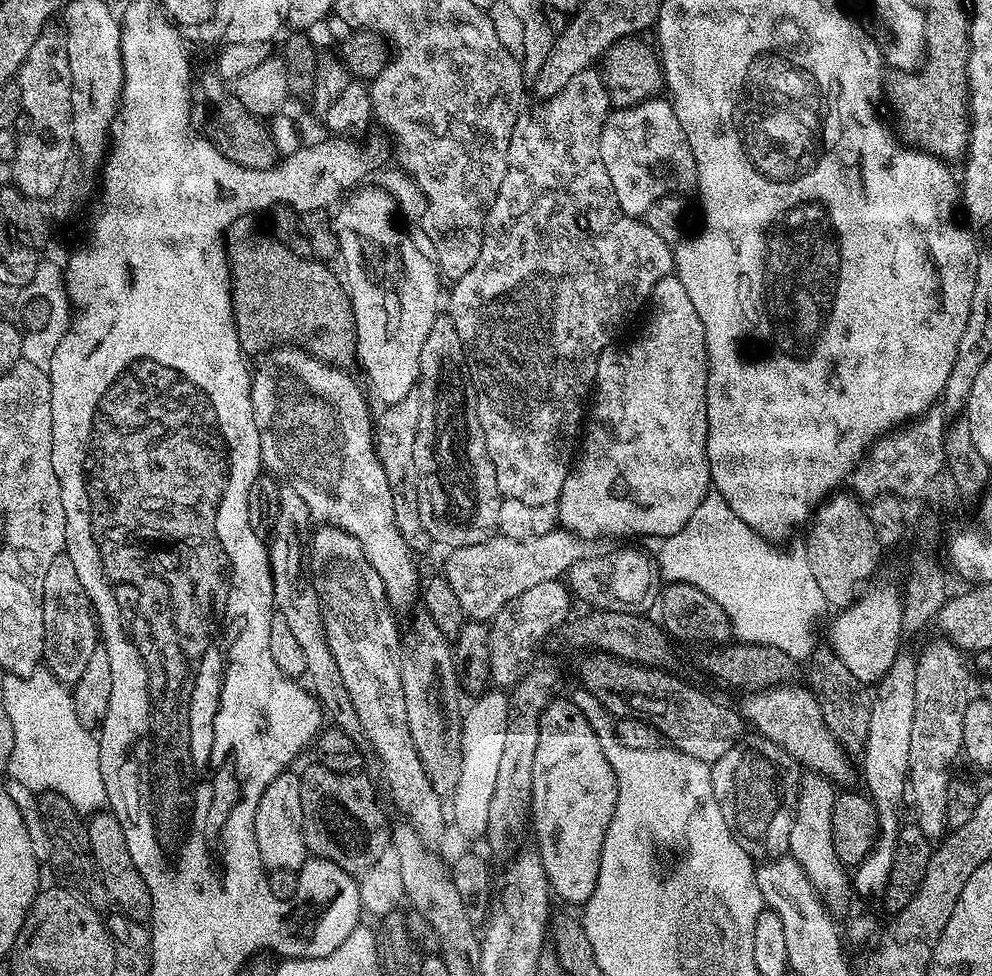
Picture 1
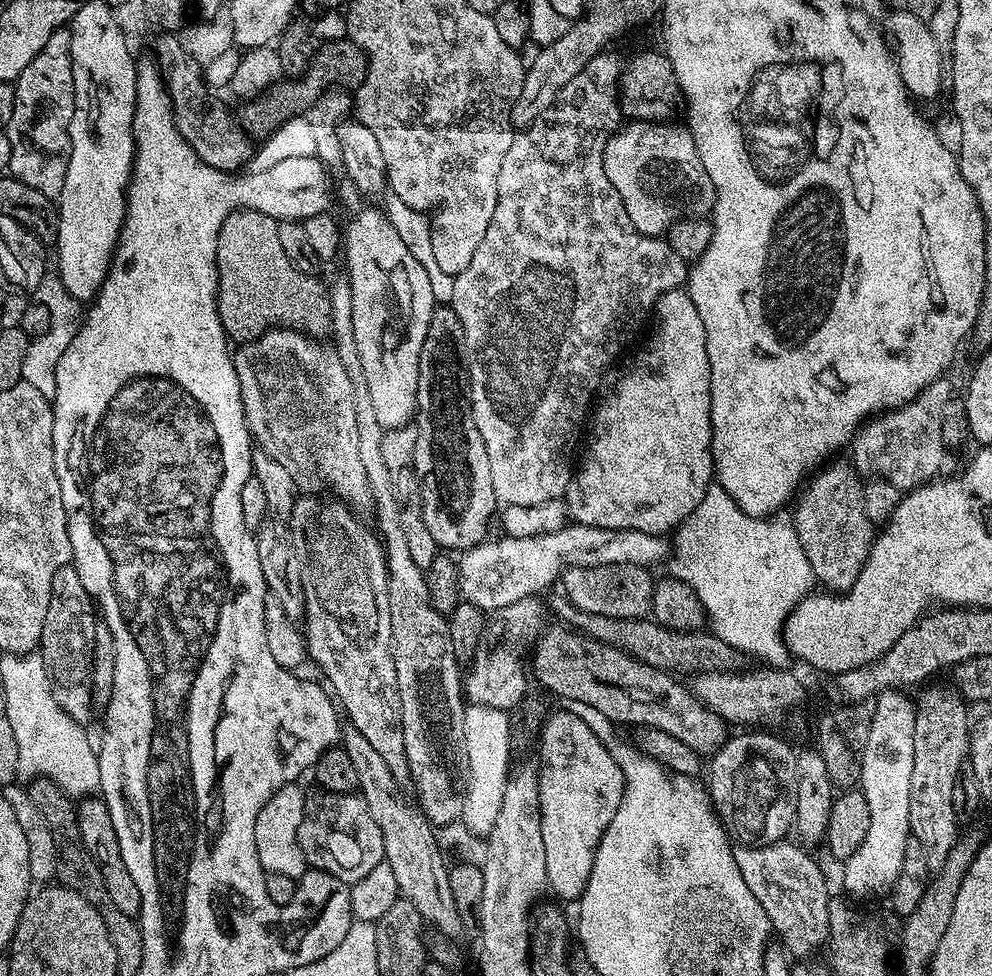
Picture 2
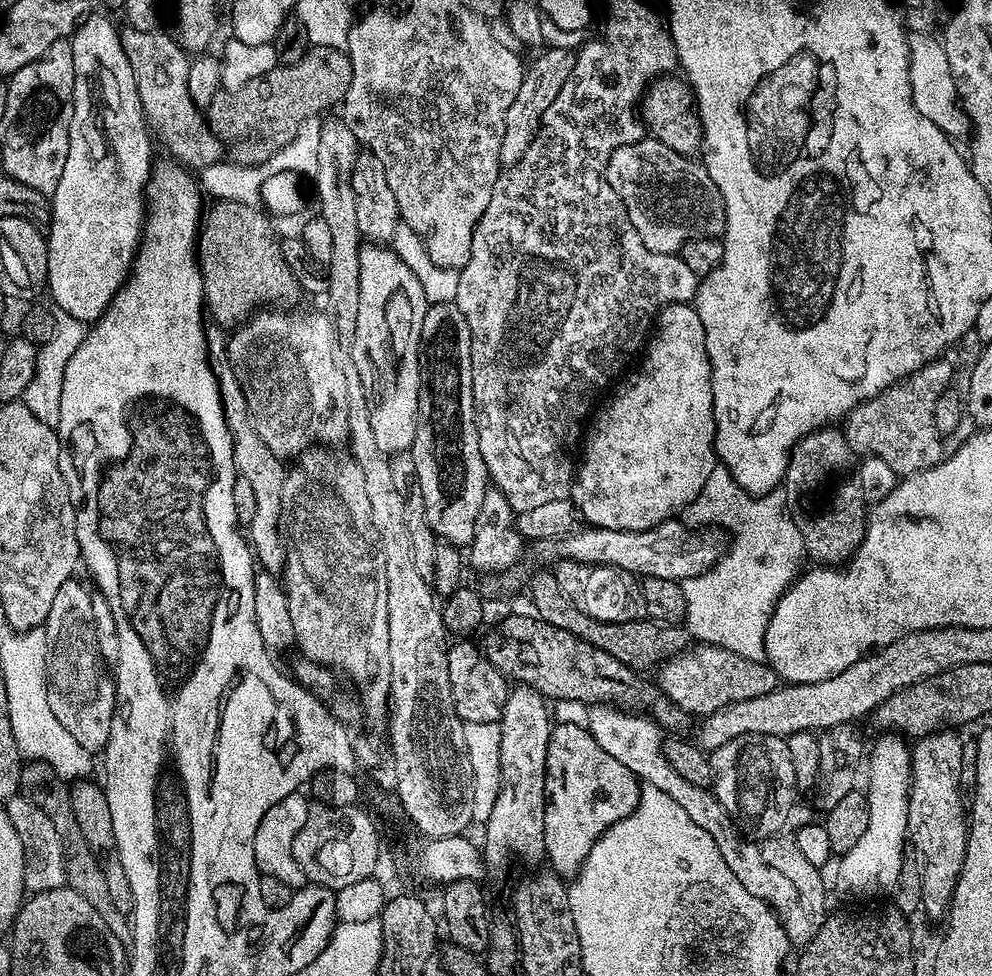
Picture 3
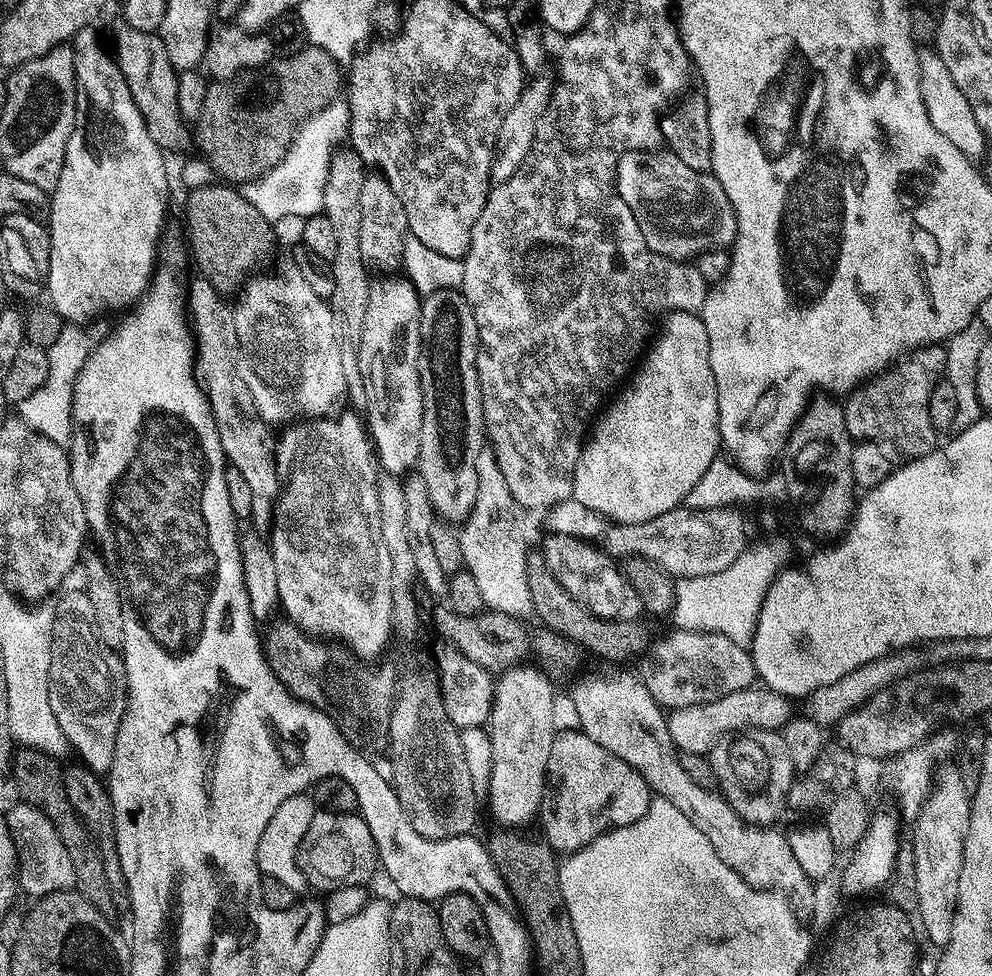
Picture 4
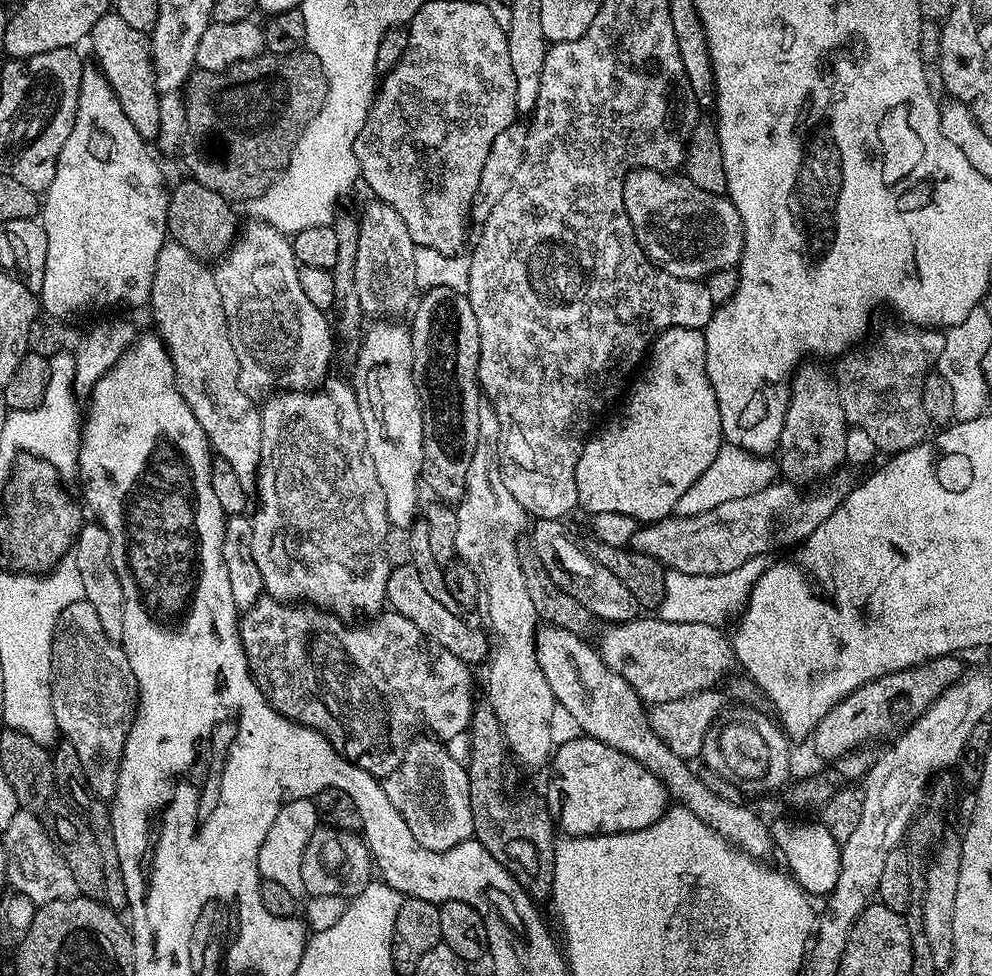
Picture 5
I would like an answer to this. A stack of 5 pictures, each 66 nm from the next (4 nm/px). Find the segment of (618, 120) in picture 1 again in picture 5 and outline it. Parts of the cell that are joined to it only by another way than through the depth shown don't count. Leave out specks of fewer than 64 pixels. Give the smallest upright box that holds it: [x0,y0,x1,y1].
[624,166,744,281]

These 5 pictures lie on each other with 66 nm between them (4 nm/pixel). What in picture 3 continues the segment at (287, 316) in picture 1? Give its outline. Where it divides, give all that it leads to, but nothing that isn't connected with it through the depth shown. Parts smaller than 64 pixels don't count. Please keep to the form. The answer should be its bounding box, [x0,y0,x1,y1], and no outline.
[198,199,302,330]

